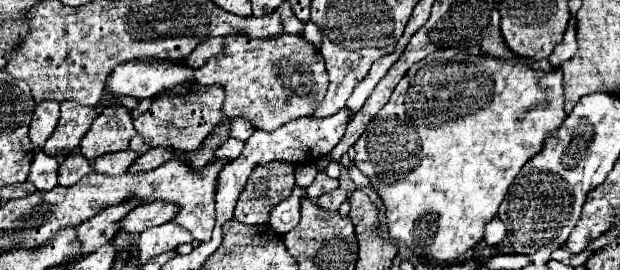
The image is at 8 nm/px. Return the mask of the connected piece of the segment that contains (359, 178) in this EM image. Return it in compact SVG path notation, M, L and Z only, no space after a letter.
M351 161L351 165L348 169L348 173L350 175L350 178L356 183L356 185L361 187L368 186L372 190L376 191L376 188L371 184L368 177L366 177L355 165L354 161Z

